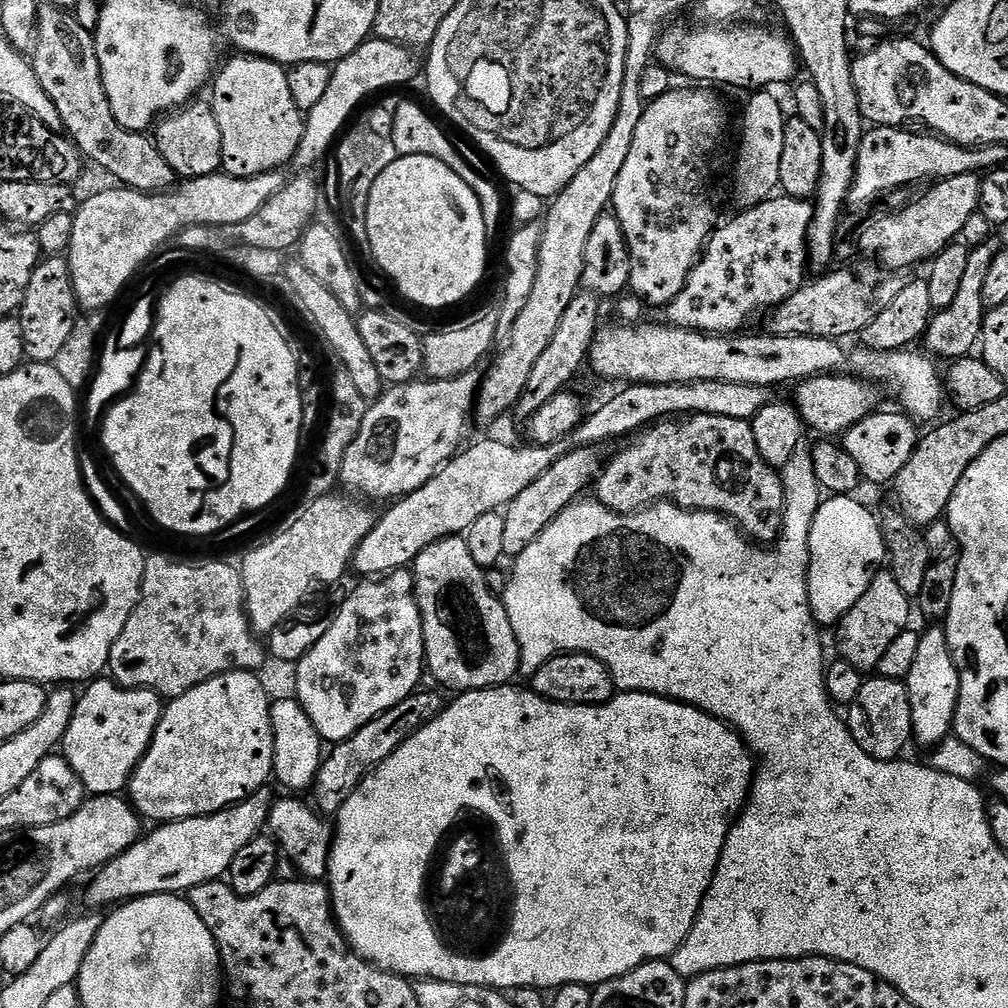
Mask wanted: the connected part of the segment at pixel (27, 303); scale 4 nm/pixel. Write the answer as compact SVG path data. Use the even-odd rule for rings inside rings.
M45 255L36 265L34 274L30 274L30 286L26 286L26 294L20 303L18 319L22 326L25 357L33 364L51 364L56 361L78 319L72 275L63 255Z

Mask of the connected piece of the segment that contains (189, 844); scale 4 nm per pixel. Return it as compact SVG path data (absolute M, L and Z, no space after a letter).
M271 787L259 788L254 794L250 794L242 802L232 804L228 808L223 808L220 812L215 812L209 816L195 816L185 820L170 820L161 823L152 833L141 835L130 850L126 850L118 858L105 864L91 877L92 885L88 888L84 900L92 910L108 910L113 906L119 906L130 900L137 900L143 896L171 896L173 894L186 894L194 886L219 881L227 877L230 862L234 862L234 857L246 842L250 842L255 836L261 835L265 831L268 815L272 810L274 793Z

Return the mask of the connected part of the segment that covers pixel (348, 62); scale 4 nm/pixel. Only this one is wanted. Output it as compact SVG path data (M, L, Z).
M379 38L364 40L362 46L354 50L354 54L346 54L346 58L342 58L333 67L330 90L326 90L326 95L318 101L318 106L314 106L314 110L306 113L302 142L298 146L291 167L296 170L312 170L308 168L314 167L327 152L329 155L333 151L338 137L345 131L349 121L357 115L361 107L359 104L367 96L375 97L385 90L396 90L392 88L410 83L419 72L421 75L422 60L416 56L419 55L403 44L386 42Z

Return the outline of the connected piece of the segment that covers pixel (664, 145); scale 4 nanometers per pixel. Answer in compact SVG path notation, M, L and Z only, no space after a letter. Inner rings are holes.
M704 86L673 87L662 98L647 101L642 122L634 134L630 154L622 165L622 174L614 186L611 211L626 234L630 250L630 288L645 305L666 306L686 286L694 266L718 227L716 208L708 197L708 159L720 144L728 128L728 108L719 91Z

